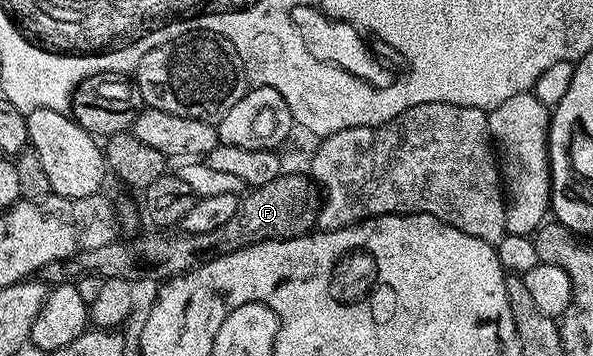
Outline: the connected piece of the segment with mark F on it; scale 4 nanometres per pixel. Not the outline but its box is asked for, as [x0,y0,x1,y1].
[39,172,321,287]

